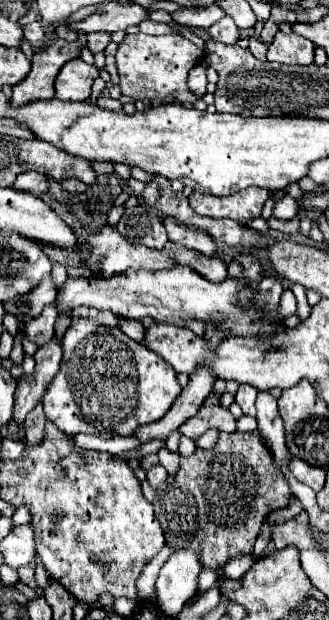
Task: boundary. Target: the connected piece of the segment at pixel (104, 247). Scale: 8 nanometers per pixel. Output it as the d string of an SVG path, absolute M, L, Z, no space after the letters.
M38 193L38 197L44 199L44 201L48 201L48 203L52 205L52 209L54 209L56 213L60 213L62 219L66 219L66 223L74 229L74 233L76 233L76 237L78 237L80 243L82 243L82 241L88 241L88 245L92 247L92 255L90 255L90 259L88 259L88 265L90 265L92 271L94 271L96 267L100 267L104 277L110 277L110 275L114 275L114 273L122 273L122 271L126 271L126 269L158 271L158 269L172 269L172 267L176 267L176 265L186 265L186 267L198 271L200 275L204 275L204 277L210 279L210 281L224 281L224 279L226 279L226 263L224 263L220 257L206 257L206 255L200 255L198 251L192 251L192 249L182 247L180 243L172 243L172 241L166 243L166 247L164 247L162 251L154 251L154 249L148 249L148 247L144 247L144 245L132 245L132 243L128 243L128 241L126 241L114 227L110 227L110 225L104 225L102 231L98 231L98 233L88 233L88 231L84 229L84 225L82 225L76 217L72 217L72 215L68 213L68 205L66 205L66 203L58 201L56 197L52 197L52 195L48 195L48 193Z

